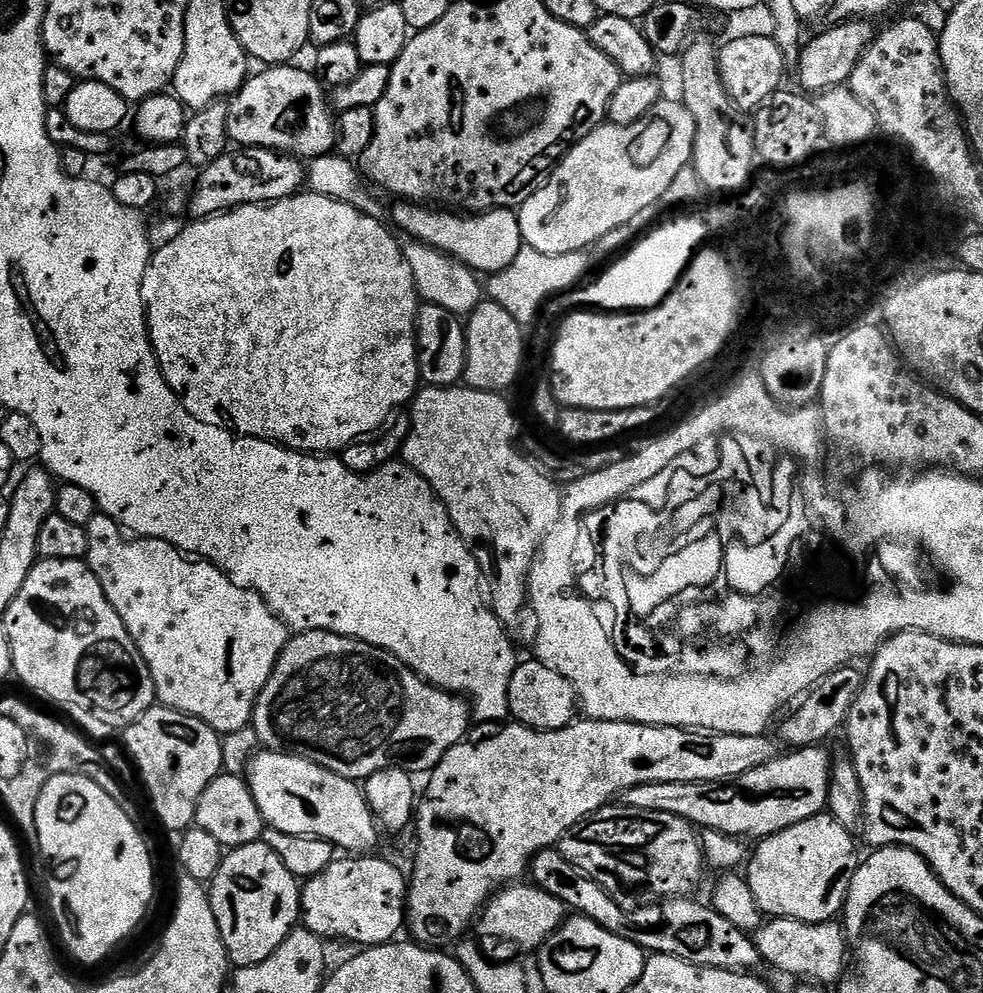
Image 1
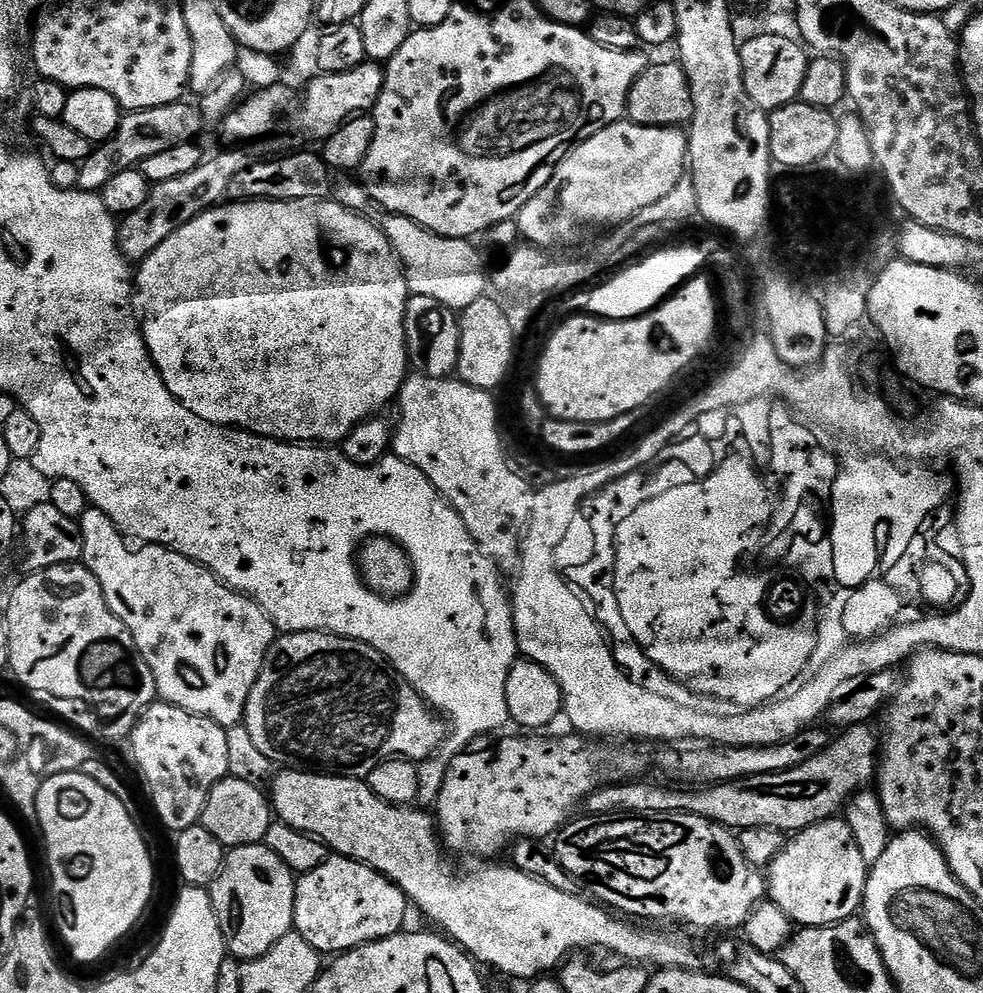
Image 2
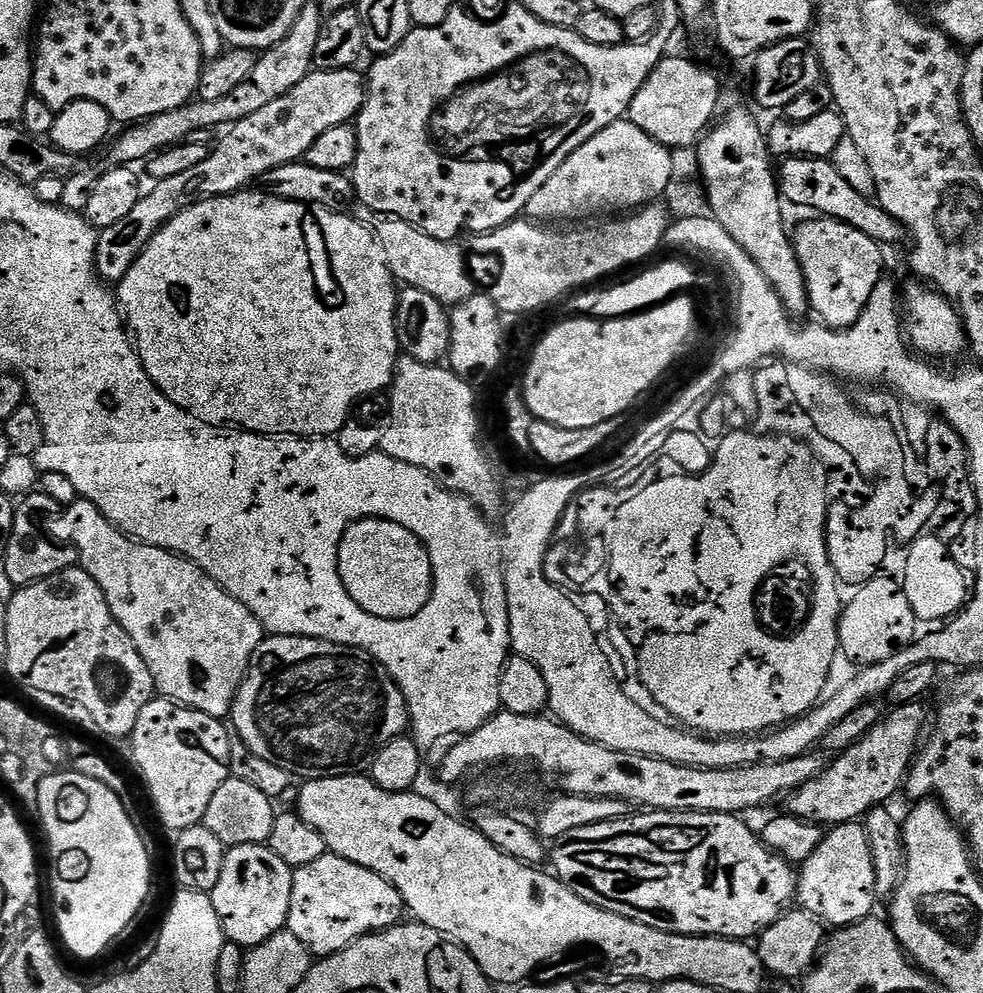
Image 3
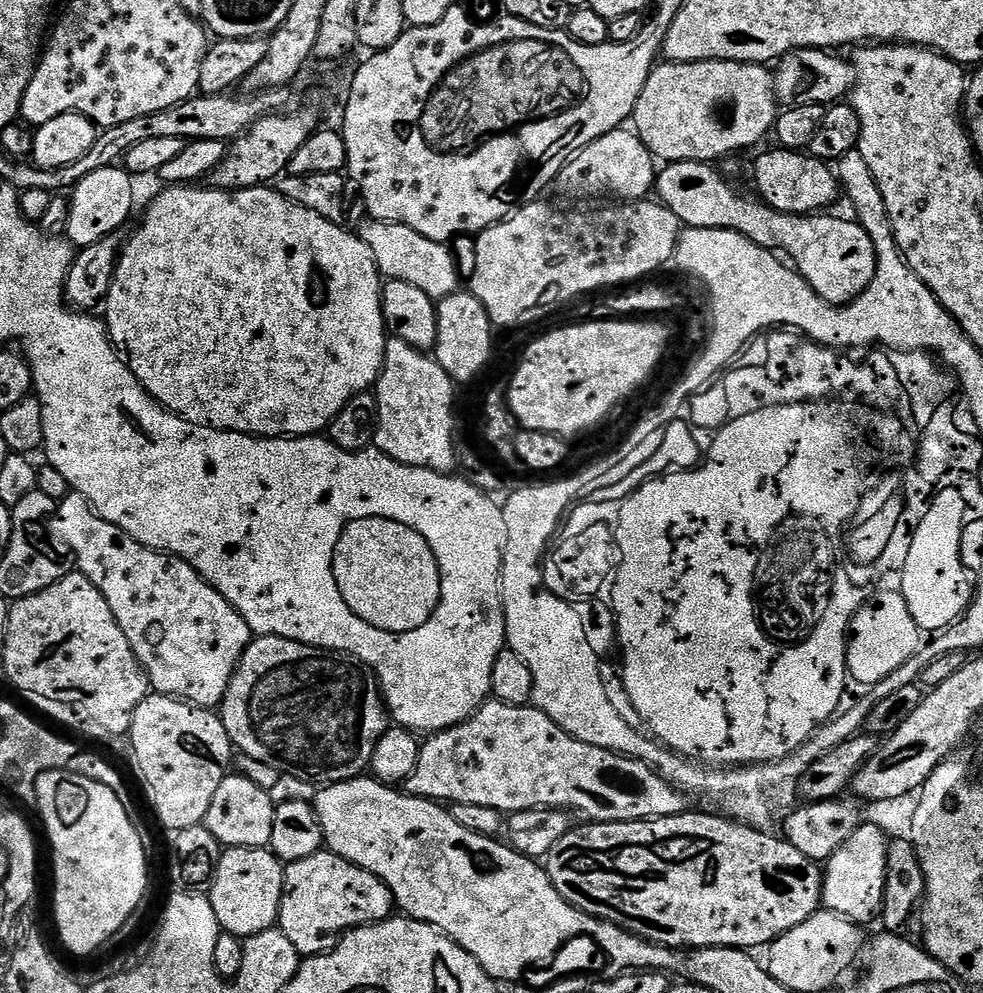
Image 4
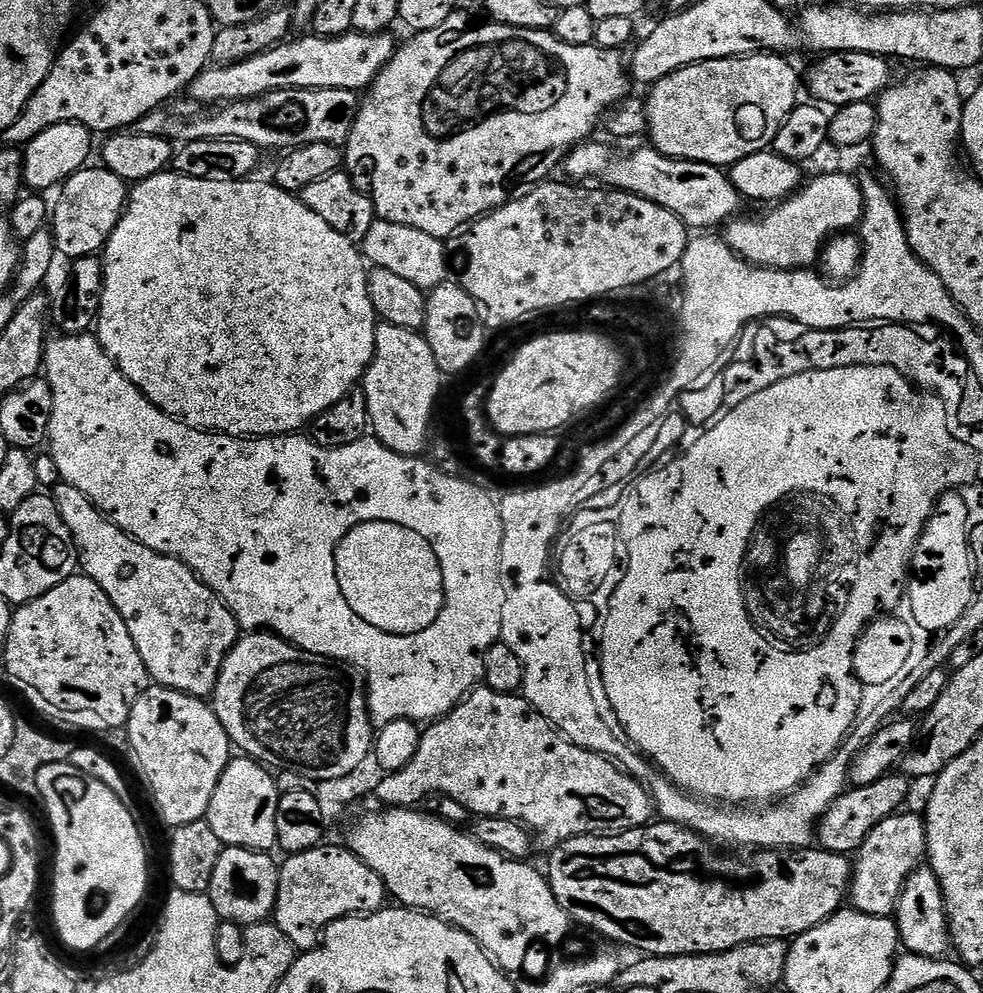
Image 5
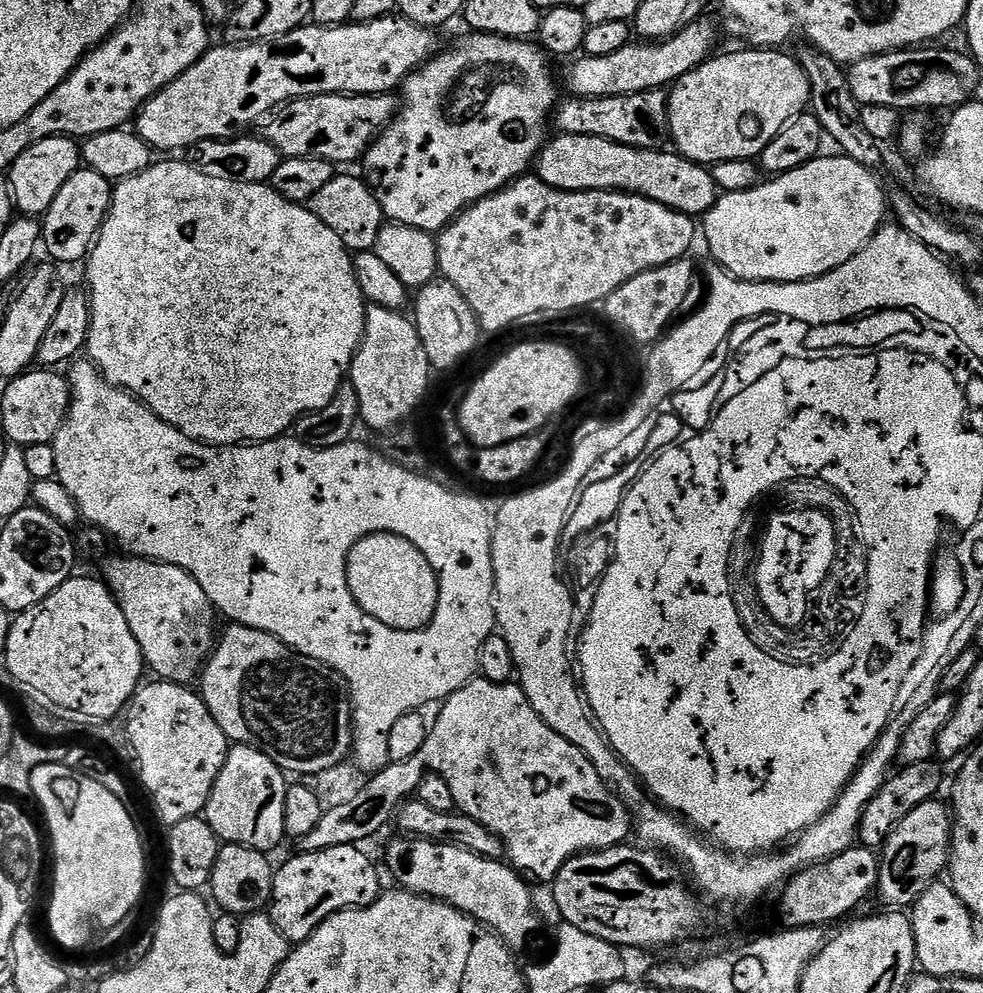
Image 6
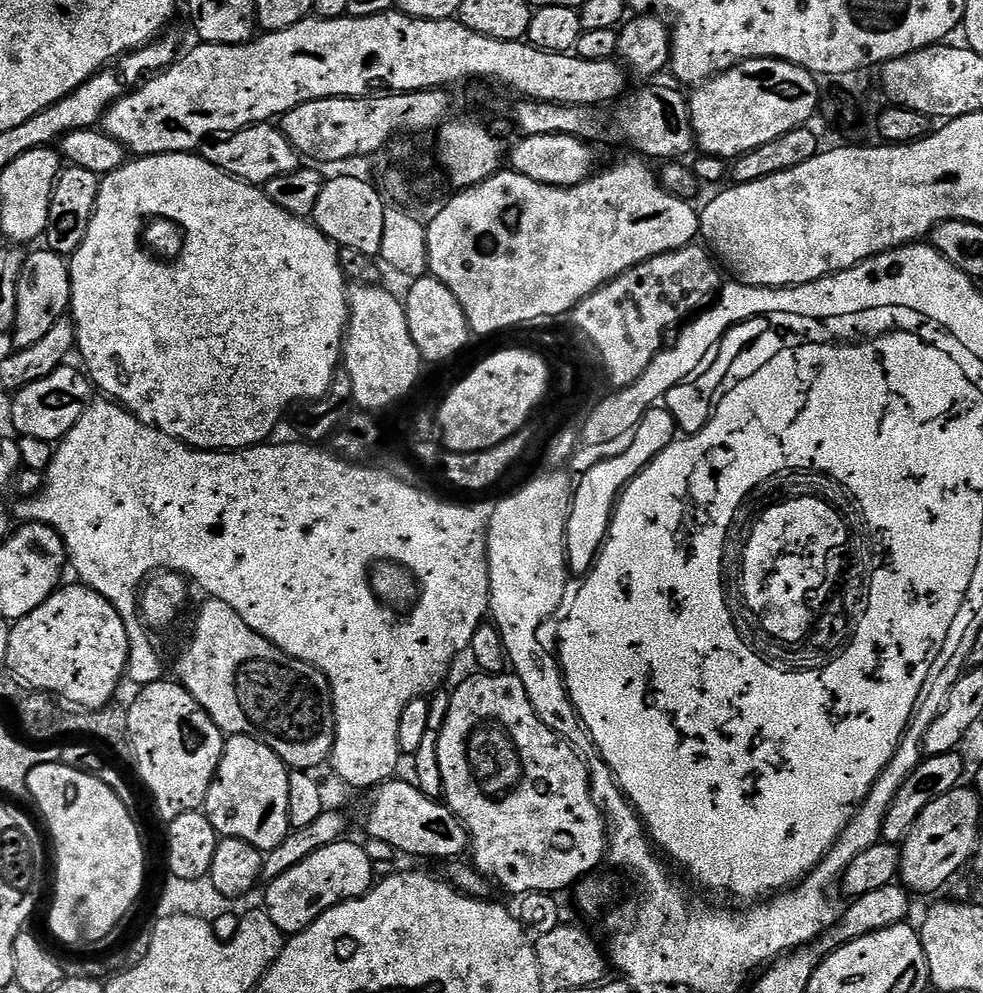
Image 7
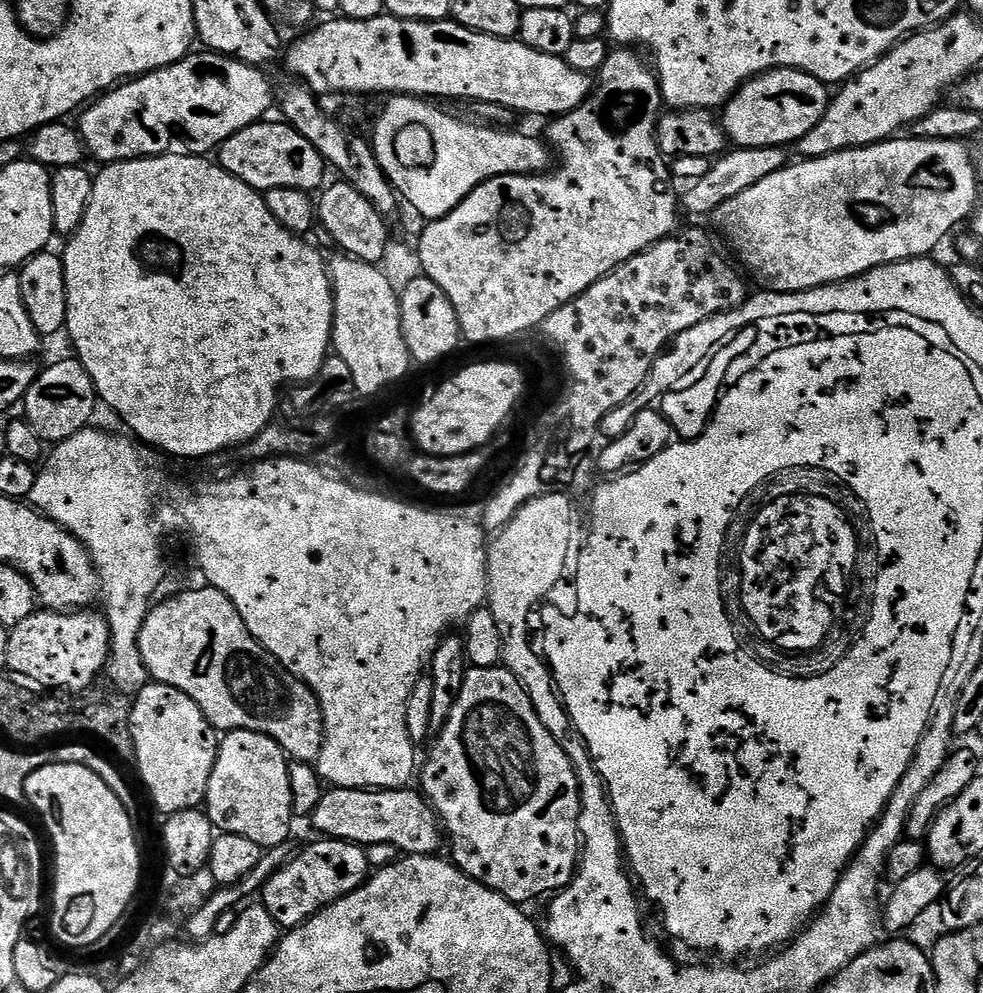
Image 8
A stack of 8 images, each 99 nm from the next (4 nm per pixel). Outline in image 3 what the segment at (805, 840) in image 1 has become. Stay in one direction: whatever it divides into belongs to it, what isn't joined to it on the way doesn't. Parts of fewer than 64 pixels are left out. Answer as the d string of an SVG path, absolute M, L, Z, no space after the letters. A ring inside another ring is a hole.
M863 823L837 824L825 831L824 841L818 846L818 850L814 850L814 854L810 854L810 858L806 858L806 862L799 865L796 894L799 907L803 911L814 914L828 926L847 928L848 925L856 924L873 915L875 908L872 907L878 903L876 875L874 874L872 847Z

